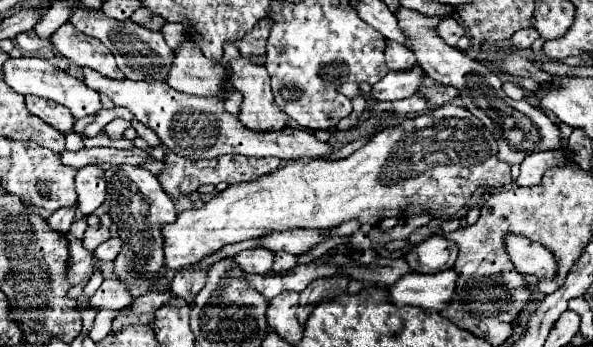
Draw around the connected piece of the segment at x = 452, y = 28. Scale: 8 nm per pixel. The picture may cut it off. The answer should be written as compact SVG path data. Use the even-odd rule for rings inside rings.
M443 17L437 25L437 33L441 35L441 39L449 45L449 47L455 47L459 37L465 35L465 29L459 25L459 21L455 21L453 17Z

